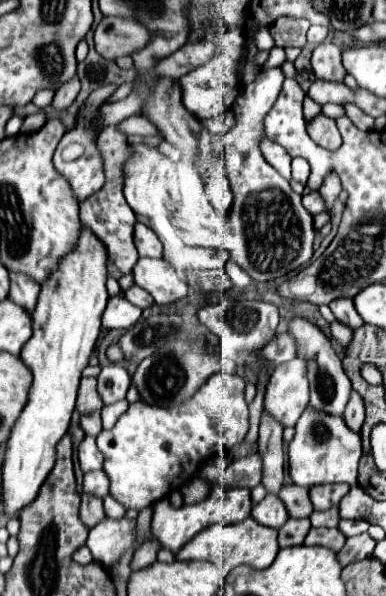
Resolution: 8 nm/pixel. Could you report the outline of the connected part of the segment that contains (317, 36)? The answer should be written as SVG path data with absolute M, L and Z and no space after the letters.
M312 25L310 29L308 29L308 43L312 43L312 45L320 45L326 37L328 37L328 27L322 27L322 25Z

